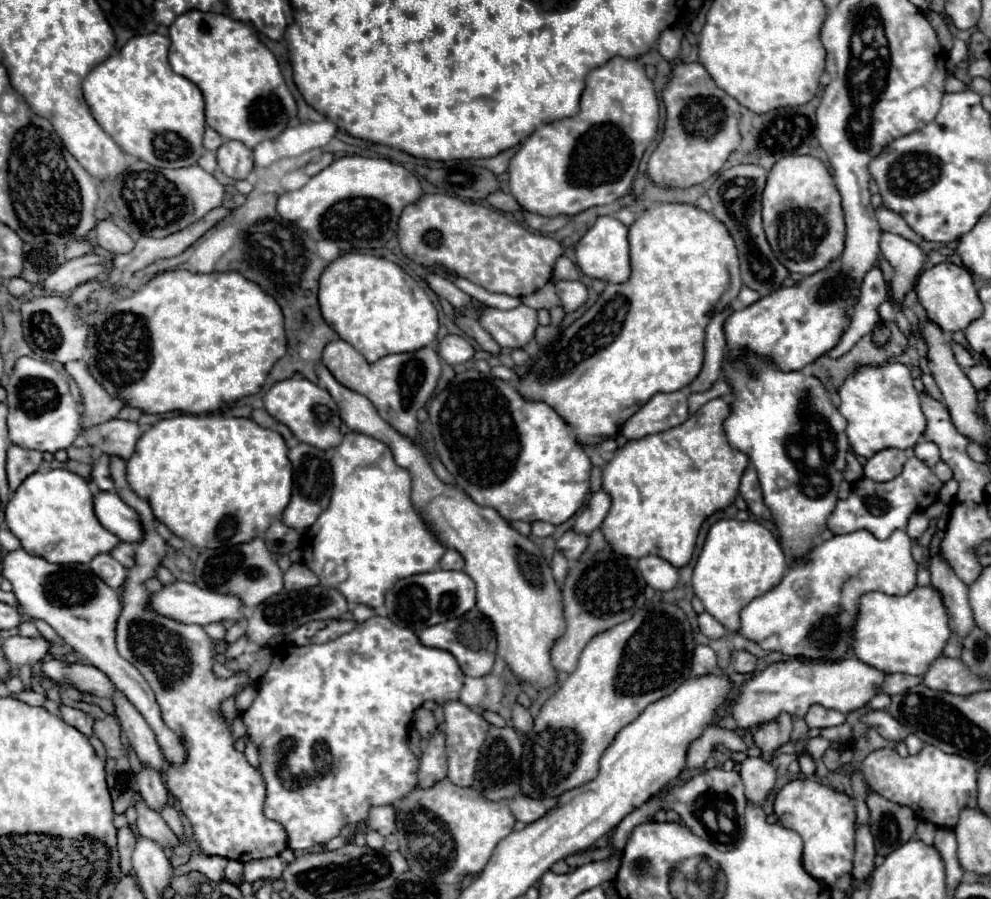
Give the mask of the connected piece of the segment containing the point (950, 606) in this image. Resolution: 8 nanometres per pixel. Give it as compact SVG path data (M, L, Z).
M932 556L930 574L932 574L932 586L942 596L952 630L952 636L942 654L950 658L960 658L964 634L968 634L968 630L972 630L974 626L972 608L968 602L968 586L960 578L956 578L954 570L940 556Z

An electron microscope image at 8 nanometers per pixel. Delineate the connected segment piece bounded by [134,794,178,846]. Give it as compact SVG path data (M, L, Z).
M134 794L134 808L138 812L136 828L142 836L152 838L160 846L176 846L178 844L176 834L168 828L168 824L162 820L162 816L158 812L148 808L148 804L144 802L144 798L140 794Z

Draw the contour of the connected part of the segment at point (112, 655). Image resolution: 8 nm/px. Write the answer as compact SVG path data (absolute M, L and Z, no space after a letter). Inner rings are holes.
M22 548L8 552L2 558L2 576L10 580L14 596L30 618L46 620L56 630L56 634L66 644L70 644L88 664L102 670L118 690L124 690L126 698L140 710L140 714L144 714L146 722L152 726L164 758L168 762L184 762L184 746L180 746L176 734L164 726L160 708L156 706L156 698L148 682L144 682L142 674L130 662L124 662L124 658L120 658L116 652L116 618L122 608L116 592L100 578L96 578L88 564L52 564L44 558L30 556ZM74 618L84 620L84 624L74 624Z

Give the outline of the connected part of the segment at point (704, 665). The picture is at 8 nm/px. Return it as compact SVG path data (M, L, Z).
M696 646L692 656L692 676L704 676L712 674L716 670L716 654L710 646Z

